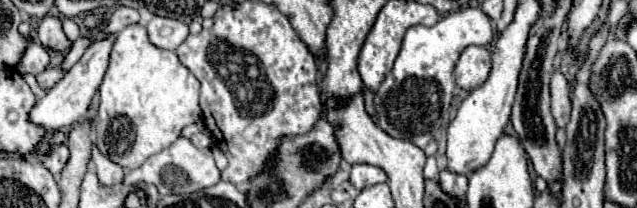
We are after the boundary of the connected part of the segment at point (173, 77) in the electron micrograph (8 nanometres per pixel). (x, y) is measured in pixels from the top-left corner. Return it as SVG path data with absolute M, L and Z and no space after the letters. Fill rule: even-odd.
M128 25L116 35L110 65L98 93L96 145L100 153L124 169L140 167L150 155L170 147L186 125L202 119L198 93L198 79L182 65L176 51L154 47L146 27Z

